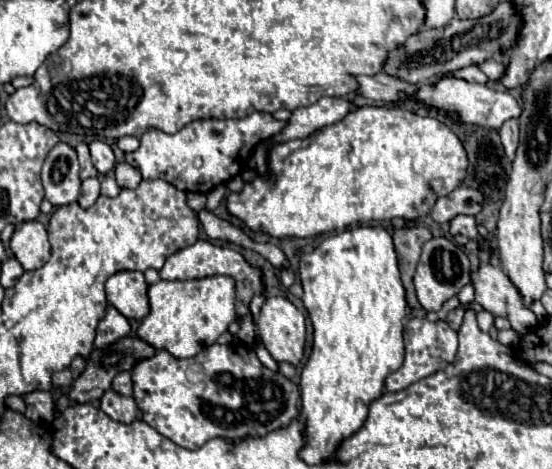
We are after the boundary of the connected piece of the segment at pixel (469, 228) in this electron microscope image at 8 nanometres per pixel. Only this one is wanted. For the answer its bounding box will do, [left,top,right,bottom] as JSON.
[449,214,479,240]

